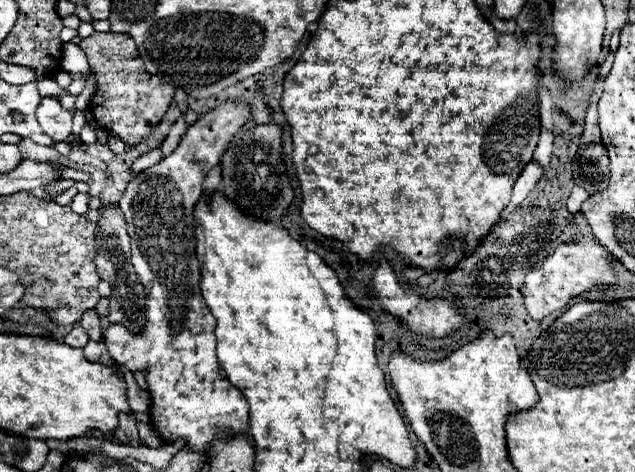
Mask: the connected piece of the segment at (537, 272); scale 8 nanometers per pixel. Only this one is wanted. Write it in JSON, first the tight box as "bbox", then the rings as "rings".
{"bbox":[525,212,615,320],"rings":[[[581,212],[575,214],[575,224],[579,226],[577,240],[573,244],[559,246],[539,268],[533,268],[525,276],[525,306],[533,320],[543,320],[551,312],[565,308],[573,298],[581,296],[585,290],[593,286],[609,288],[615,284],[615,274],[611,270],[613,256],[591,236],[591,230],[587,228],[587,220]]]}

